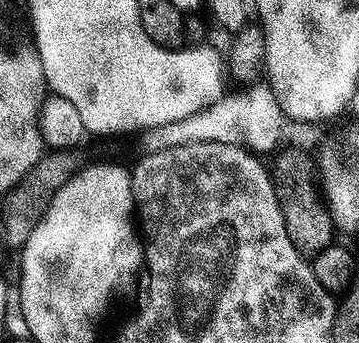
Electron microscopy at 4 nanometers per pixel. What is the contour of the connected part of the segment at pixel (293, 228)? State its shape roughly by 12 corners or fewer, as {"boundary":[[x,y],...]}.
{"boundary":[[313,156],[270,163],[290,241],[313,257],[334,243]]}

